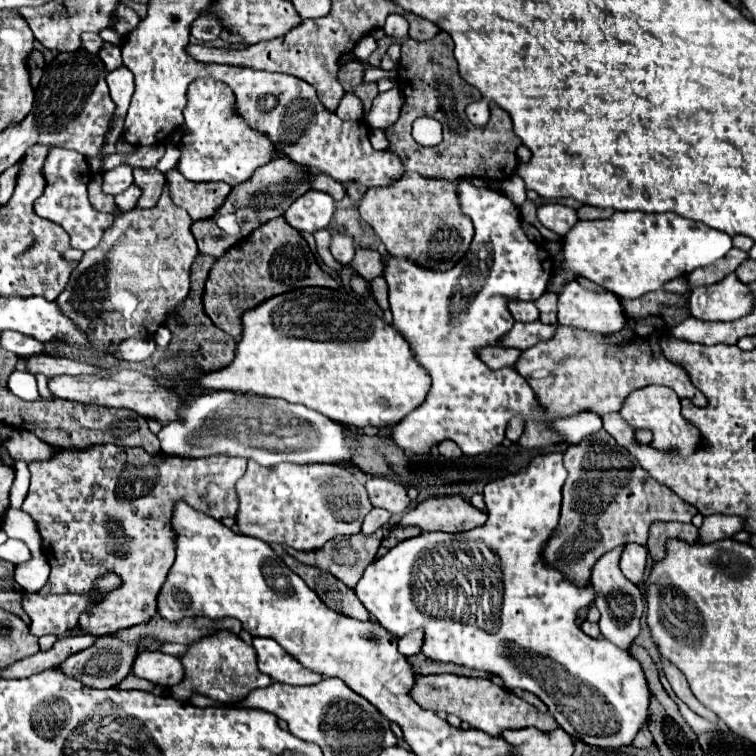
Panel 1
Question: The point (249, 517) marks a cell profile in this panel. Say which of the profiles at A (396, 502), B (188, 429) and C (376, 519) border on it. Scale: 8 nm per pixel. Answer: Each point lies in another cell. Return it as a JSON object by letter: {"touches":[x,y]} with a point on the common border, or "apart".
{"A":{"touches":[368,496]},"B":{"touches":[312,462]},"C":{"touches":[364,517]}}

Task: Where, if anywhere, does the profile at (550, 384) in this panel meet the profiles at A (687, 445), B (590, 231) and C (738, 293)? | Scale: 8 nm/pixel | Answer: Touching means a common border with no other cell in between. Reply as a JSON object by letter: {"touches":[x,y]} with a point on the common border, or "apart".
{"A":{"touches":[650,385]},"B":{"touches":[641,295]},"C":{"touches":[688,303]}}

